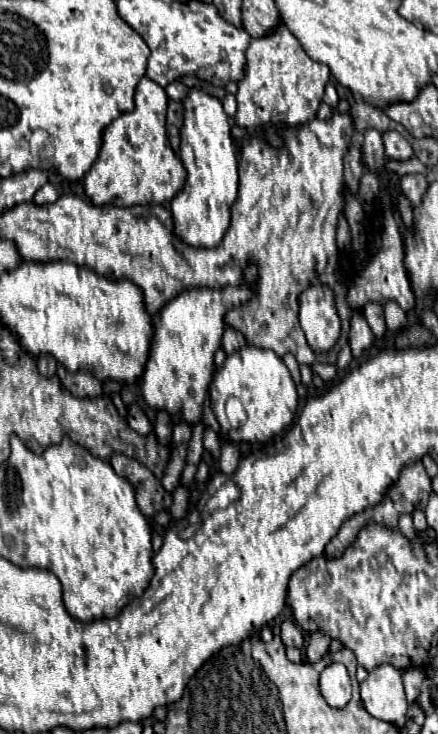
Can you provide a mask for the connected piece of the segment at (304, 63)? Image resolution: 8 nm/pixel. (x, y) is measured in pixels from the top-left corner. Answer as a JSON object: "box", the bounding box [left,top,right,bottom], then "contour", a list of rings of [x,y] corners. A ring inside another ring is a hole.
{"box":[235,25,329,147],"contour":[[[279,25],[269,37],[253,39],[245,57],[245,75],[237,83],[235,125],[247,133],[263,129],[261,137],[271,147],[283,147],[281,129],[299,127],[301,123],[317,117],[317,109],[329,81],[329,67],[313,61],[285,25]]]}

